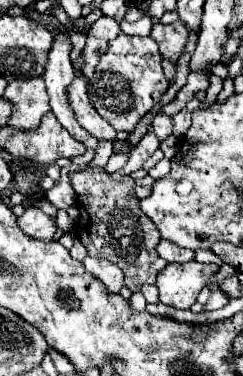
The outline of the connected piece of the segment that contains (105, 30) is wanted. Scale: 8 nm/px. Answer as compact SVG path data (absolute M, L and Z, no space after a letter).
M102 16L100 20L96 20L90 26L88 40L86 40L86 46L82 50L82 56L86 62L84 64L84 76L86 78L92 78L100 56L108 50L108 42L114 40L118 34L120 34L120 24L112 16Z

